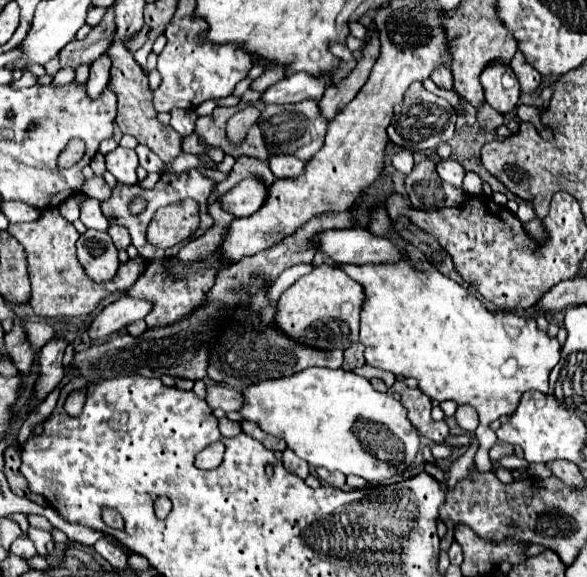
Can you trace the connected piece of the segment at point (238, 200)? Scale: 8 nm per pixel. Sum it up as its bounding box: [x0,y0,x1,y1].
[219,179,269,217]

